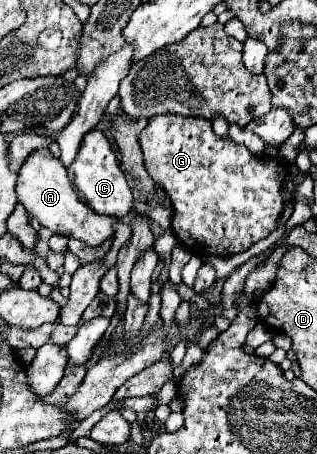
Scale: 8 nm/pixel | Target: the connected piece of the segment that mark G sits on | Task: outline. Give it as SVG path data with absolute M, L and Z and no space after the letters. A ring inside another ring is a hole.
M156 116L140 134L144 166L154 182L158 182L172 200L172 230L182 248L200 256L232 256L248 250L258 240L266 238L276 226L284 210L282 186L288 178L290 164L282 158L256 156L246 146L220 138L212 132L212 124L204 118L186 116Z

